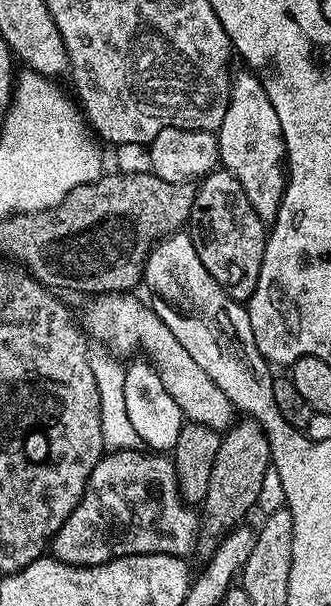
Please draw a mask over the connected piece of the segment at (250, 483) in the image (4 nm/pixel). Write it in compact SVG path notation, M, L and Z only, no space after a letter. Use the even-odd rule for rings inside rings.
M239 418L222 435L220 449L216 453L216 465L212 465L212 481L208 481L208 493L200 504L201 534L218 537L227 529L239 526L245 520L242 518L250 510L255 510L260 497L260 485L264 485L264 473L271 467L270 446L264 429L252 418Z

